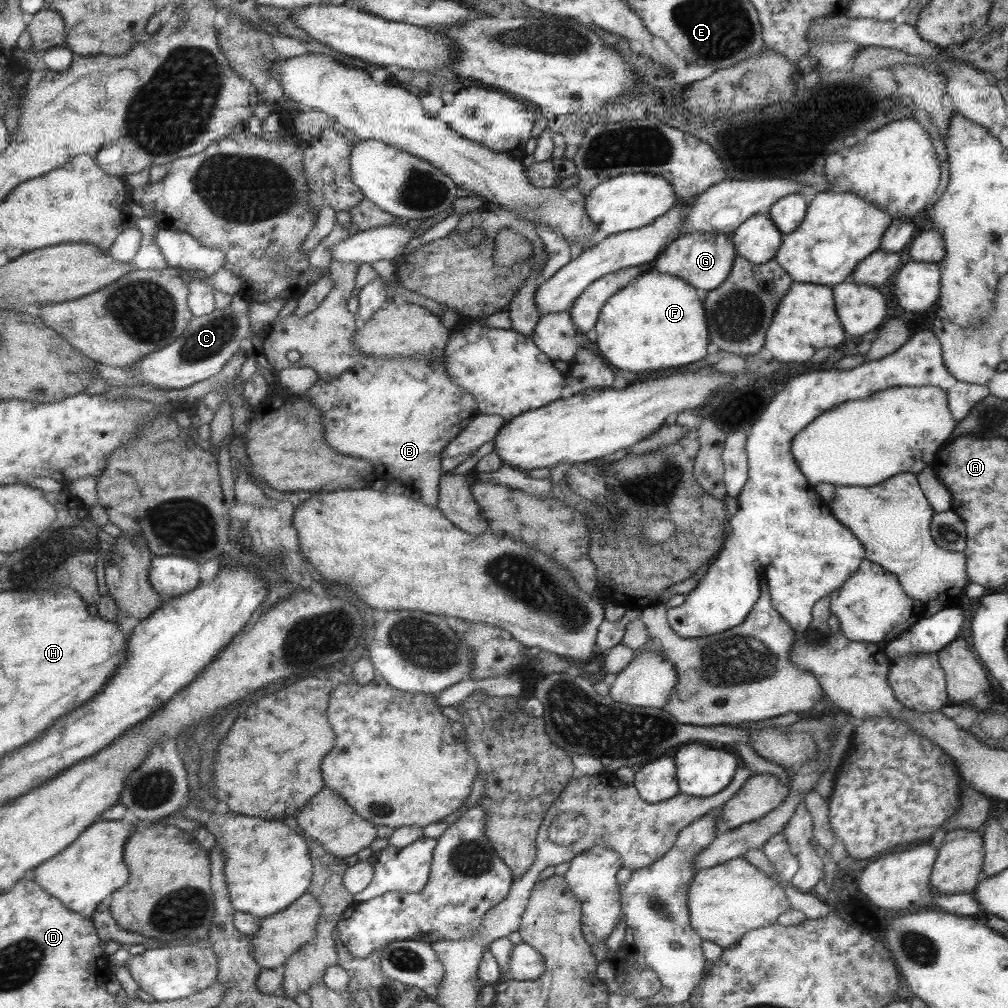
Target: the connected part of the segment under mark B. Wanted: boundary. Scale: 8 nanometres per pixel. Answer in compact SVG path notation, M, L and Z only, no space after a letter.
M419 355L389 359L361 356L343 374L333 380L316 380L307 393L294 399L309 400L322 412L326 443L335 452L357 456L371 464L385 465L387 470L392 471L397 479L407 485L407 489L418 490L419 500L423 504L436 507L438 482L442 473L441 451L478 414L474 397L459 387L447 374L443 356L431 360Z

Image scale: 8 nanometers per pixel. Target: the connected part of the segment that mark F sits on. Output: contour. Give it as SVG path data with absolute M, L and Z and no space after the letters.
M651 270L637 276L635 282L606 301L592 331L598 355L611 368L647 372L701 360L705 356L709 326L703 302L691 285L682 278Z

